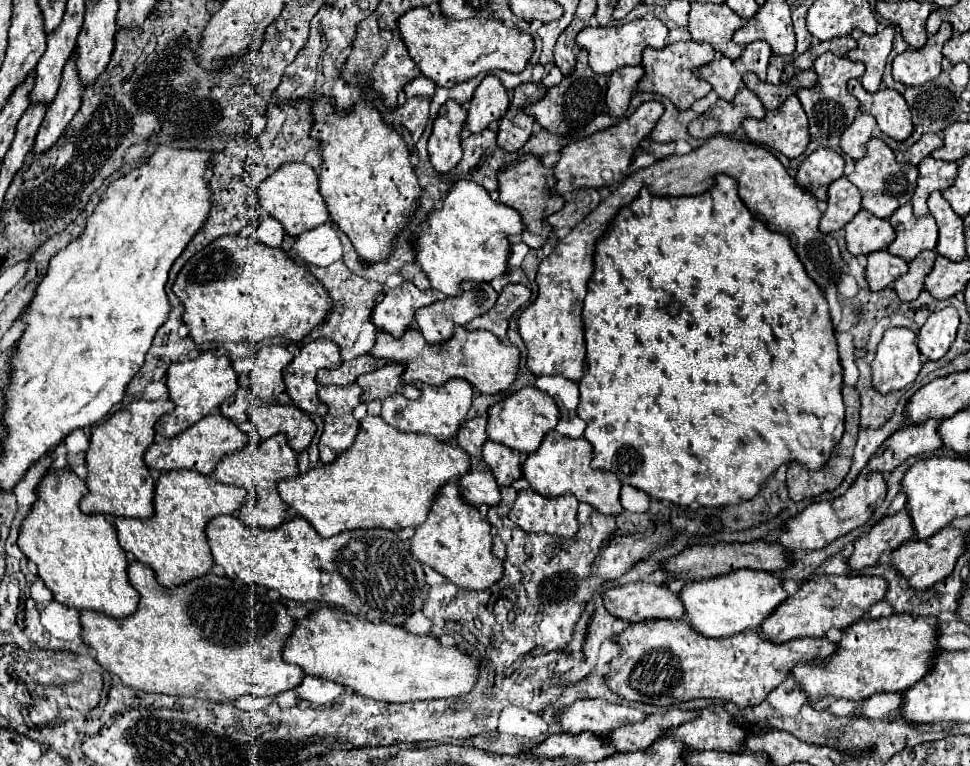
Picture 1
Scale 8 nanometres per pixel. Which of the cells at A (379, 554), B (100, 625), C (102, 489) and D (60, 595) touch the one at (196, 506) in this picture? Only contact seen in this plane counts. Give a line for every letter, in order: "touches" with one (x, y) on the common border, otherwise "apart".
A: touches (206, 534)
B: touches (162, 584)
C: touches (142, 518)
D: touches (117, 537)

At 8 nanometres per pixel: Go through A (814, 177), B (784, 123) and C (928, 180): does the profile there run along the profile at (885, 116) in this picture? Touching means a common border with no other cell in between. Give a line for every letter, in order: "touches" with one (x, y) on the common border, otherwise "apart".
A: apart
B: apart
C: apart

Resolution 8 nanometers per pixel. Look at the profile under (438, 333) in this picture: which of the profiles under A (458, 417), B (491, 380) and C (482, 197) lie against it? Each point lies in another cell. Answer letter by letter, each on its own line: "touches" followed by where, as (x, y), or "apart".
A: apart
B: touches (440, 342)
C: touches (467, 281)

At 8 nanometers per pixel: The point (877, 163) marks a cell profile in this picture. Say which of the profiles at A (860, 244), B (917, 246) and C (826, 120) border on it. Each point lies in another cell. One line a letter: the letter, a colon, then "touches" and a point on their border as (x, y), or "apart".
A: touches (873, 214)
B: touches (898, 208)
C: apart

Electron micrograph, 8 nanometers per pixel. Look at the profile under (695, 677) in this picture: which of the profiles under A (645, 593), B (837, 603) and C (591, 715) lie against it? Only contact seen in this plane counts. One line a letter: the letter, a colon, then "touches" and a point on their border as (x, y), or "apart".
A: touches (657, 619)
B: touches (787, 641)
C: touches (633, 703)

